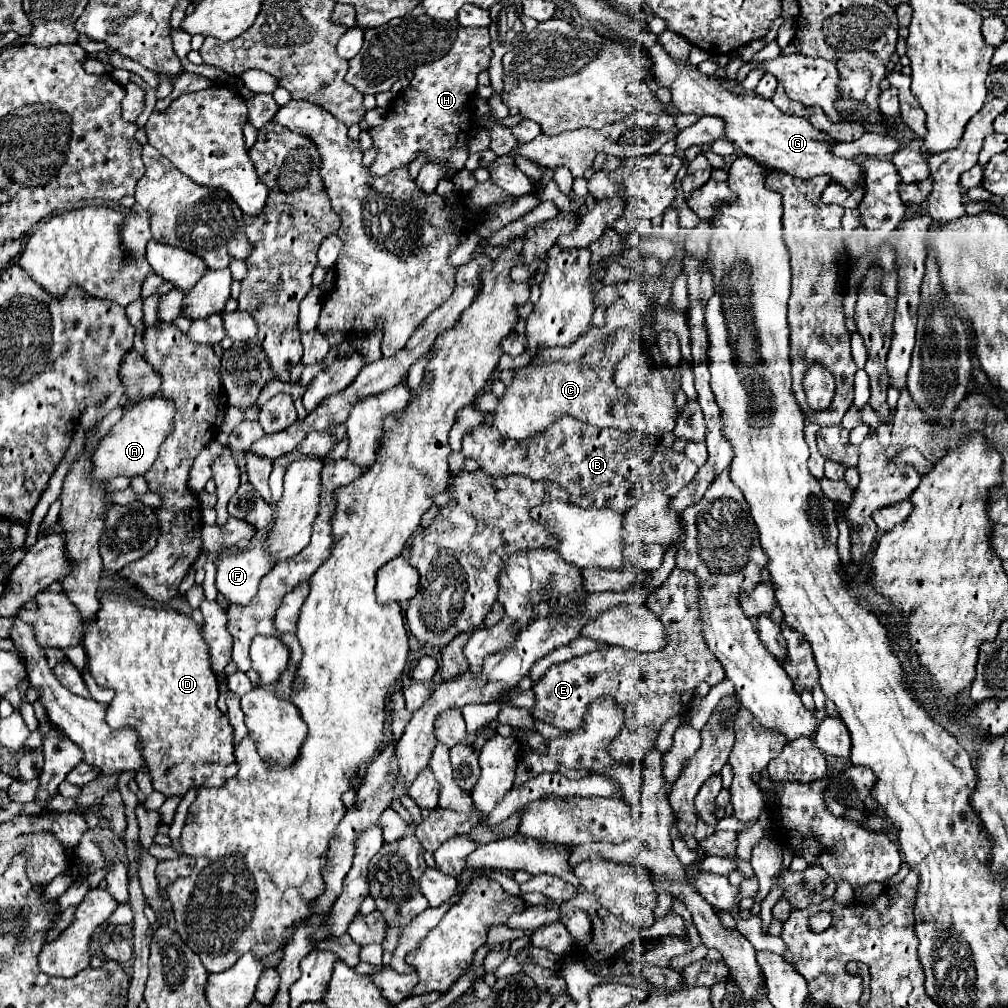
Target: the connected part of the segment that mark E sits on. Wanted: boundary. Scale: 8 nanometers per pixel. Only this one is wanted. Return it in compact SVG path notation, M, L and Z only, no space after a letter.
M675 567L659 591L647 599L647 607L651 607L665 627L667 645L657 653L635 653L611 647L549 667L549 671L533 683L535 707L531 715L561 731L579 731L583 729L585 709L595 703L595 697L609 697L623 709L625 719L623 729L609 743L607 751L617 763L631 767L643 765L647 751L655 745L653 739L659 735L661 725L675 715L687 717L685 713L691 711L697 683L705 681L717 685L725 679L723 667L719 667L719 661L703 643L697 597L695 575Z

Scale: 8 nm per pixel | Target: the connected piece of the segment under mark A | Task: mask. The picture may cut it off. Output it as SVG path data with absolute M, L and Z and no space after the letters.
M155 397L149 401L141 401L135 407L127 409L125 415L113 425L105 439L101 439L99 447L93 453L93 477L97 481L109 481L113 477L135 477L145 475L157 459L157 451L163 439L171 433L171 419L175 415L175 407L171 407L169 399Z

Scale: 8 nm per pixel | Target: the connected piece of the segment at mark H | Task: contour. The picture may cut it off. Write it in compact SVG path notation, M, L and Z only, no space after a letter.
M459 27L457 39L445 57L417 67L409 87L397 95L387 109L385 121L379 127L369 129L373 147L377 149L369 173L383 177L393 169L401 169L415 161L419 153L425 153L429 163L449 163L451 167L443 179L453 179L453 175L465 167L469 157L467 145L473 131L471 117L467 117L467 103L475 95L479 71L489 67L491 55L487 27Z

